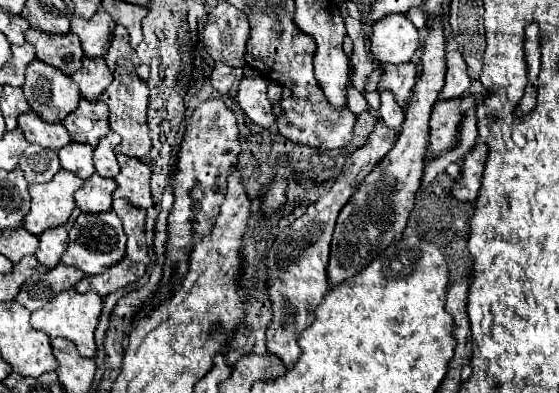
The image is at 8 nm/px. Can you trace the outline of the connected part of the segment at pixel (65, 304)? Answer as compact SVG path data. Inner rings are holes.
M63 291L53 301L49 301L43 309L35 311L31 315L31 325L39 331L45 331L51 339L53 337L67 337L77 345L77 351L83 357L95 357L97 345L95 345L95 327L99 321L103 309L103 301L97 293L77 293L77 291Z

